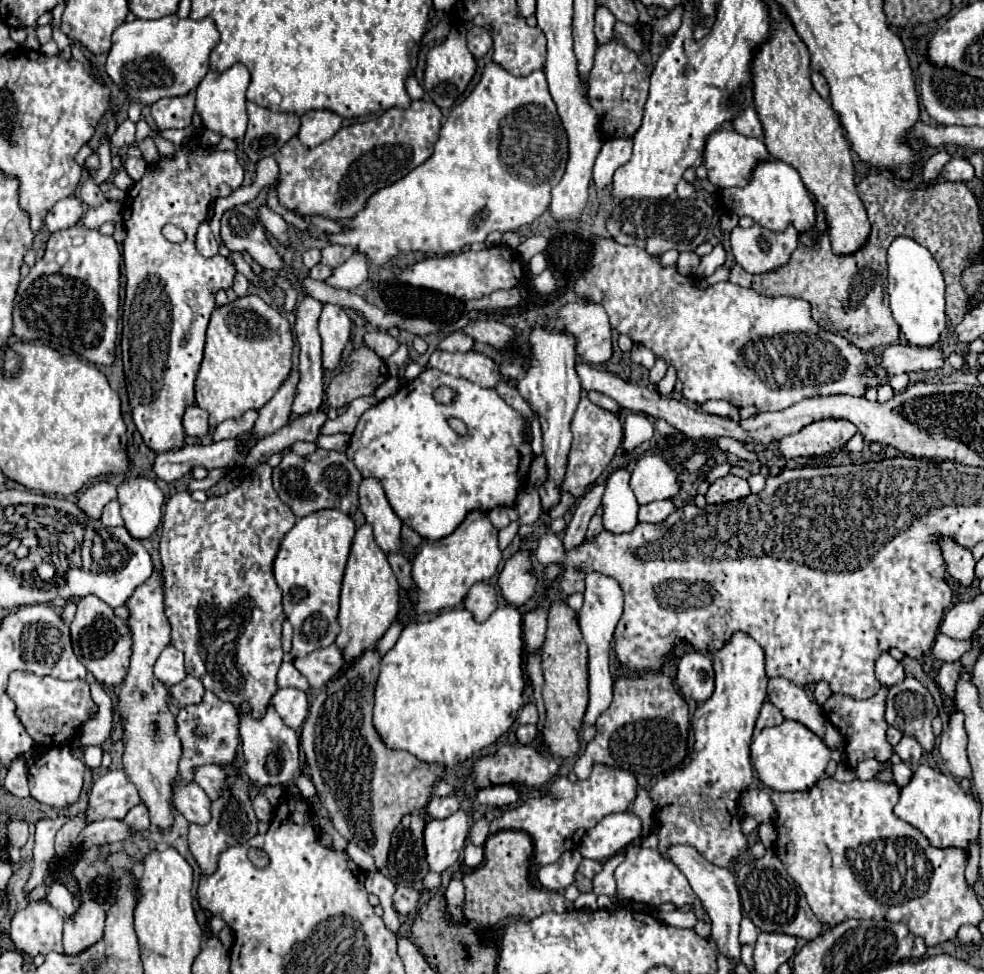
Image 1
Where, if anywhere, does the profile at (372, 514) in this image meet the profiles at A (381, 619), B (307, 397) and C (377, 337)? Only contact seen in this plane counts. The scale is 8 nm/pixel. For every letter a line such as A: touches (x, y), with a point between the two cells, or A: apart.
A: touches (374, 538)
B: apart
C: apart

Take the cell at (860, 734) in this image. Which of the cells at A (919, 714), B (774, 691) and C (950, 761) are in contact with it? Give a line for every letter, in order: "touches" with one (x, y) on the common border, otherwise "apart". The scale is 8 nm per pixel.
A: touches (885, 708)
B: touches (824, 714)
C: apart

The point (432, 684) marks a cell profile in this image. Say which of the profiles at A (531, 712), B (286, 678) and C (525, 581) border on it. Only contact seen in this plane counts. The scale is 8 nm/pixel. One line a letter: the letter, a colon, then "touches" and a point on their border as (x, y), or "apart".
A: touches (519, 711)
B: apart
C: touches (513, 604)

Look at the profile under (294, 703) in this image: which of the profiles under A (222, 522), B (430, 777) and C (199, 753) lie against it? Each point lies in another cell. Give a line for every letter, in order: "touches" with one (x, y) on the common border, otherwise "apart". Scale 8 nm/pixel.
A: touches (273, 695)
B: touches (307, 714)
C: apart

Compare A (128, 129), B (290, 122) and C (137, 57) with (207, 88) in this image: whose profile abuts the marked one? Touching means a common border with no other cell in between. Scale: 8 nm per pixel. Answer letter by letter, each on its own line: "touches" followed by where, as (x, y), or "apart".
A: apart
B: touches (247, 122)
C: touches (201, 81)

